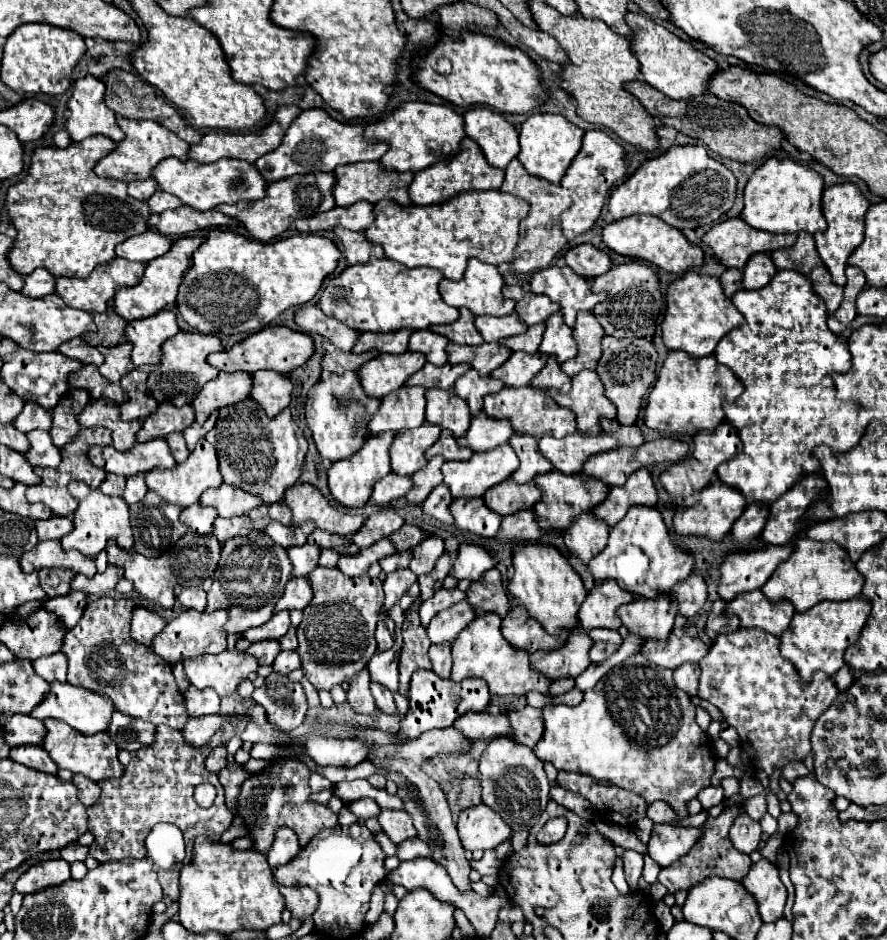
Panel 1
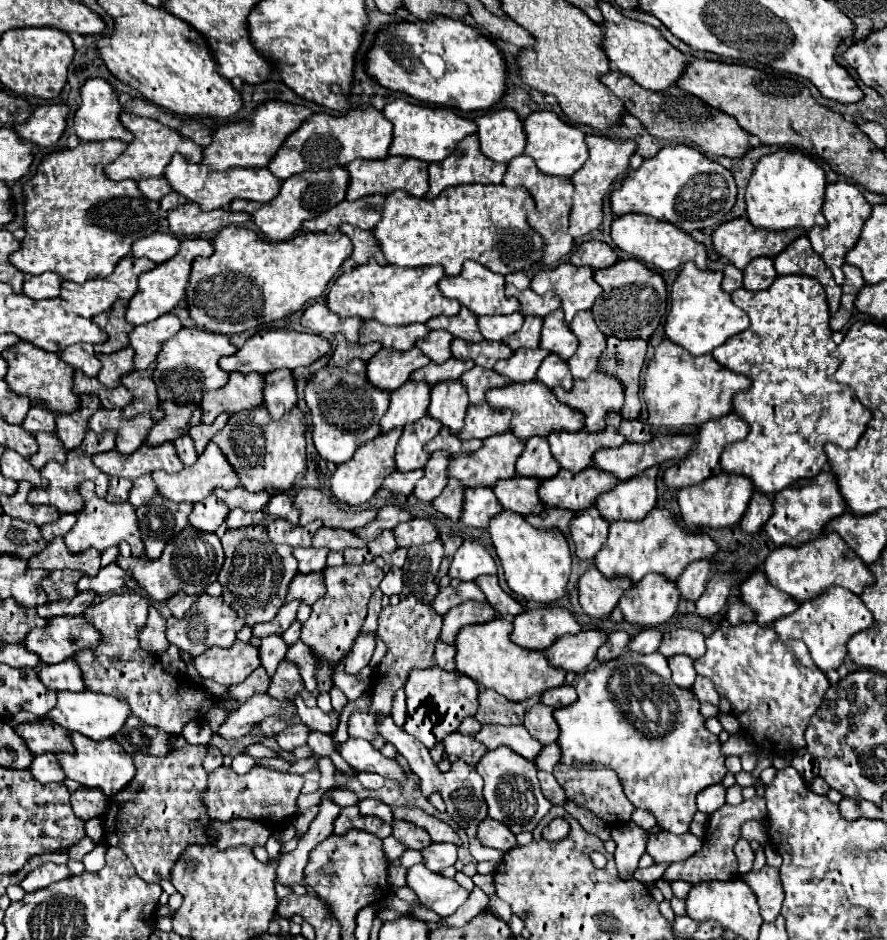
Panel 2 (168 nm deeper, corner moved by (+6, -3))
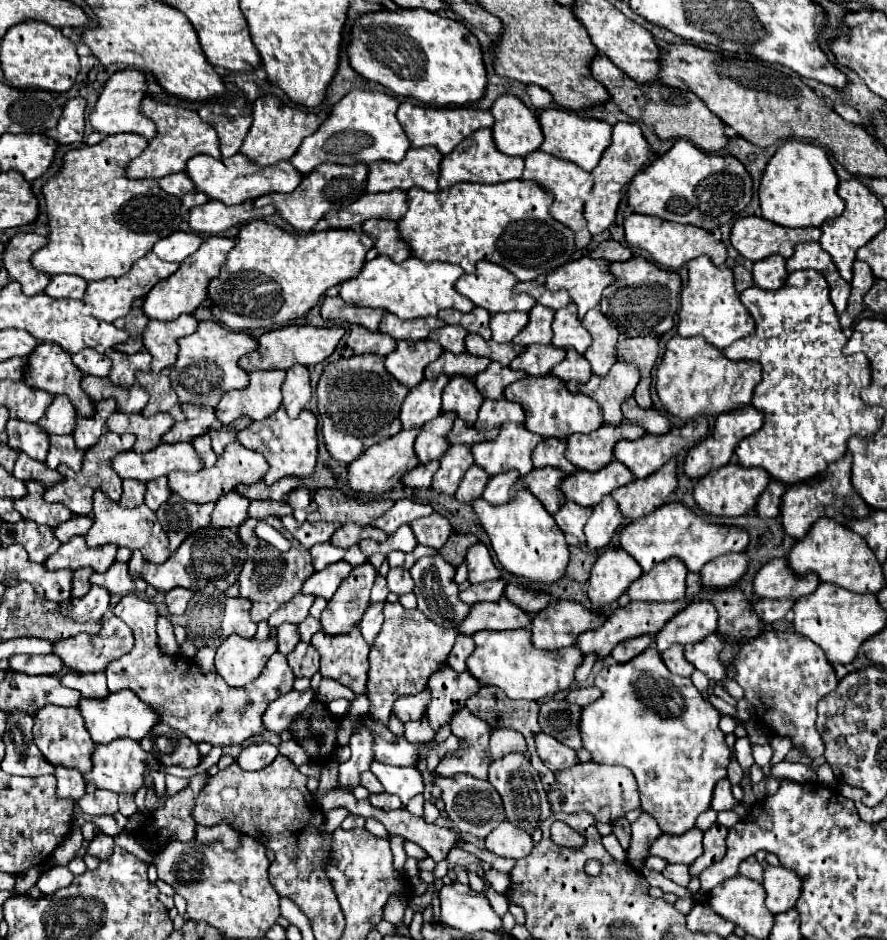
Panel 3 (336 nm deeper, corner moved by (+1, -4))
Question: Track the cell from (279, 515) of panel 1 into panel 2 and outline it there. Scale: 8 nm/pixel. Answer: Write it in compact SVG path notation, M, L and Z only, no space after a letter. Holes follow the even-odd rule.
M281 492L281 494L277 494L277 496L273 496L273 498L269 500L267 512L273 514L273 516L277 516L277 518L289 520L289 522L293 522L293 524L299 522L299 512L297 512L297 508L295 508L295 504L293 504L293 498L291 498L289 494L285 494L285 492Z

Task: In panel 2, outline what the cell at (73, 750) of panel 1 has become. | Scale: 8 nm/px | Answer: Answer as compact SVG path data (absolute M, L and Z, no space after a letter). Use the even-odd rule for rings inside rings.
M77 732L71 734L73 738L73 746L75 746L75 754L57 754L67 778L81 782L87 788L99 788L105 792L105 796L117 794L121 792L121 788L129 786L133 776L135 776L135 766L133 766L133 756L127 754L121 744L117 744L117 740L109 738L109 740L89 740Z

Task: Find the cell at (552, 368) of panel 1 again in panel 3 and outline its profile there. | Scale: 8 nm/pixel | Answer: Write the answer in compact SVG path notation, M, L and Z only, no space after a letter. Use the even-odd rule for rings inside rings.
M568 349L564 361L552 369L552 375L562 381L574 381L580 385L592 377L592 371L590 371L590 363L580 353L574 353L574 349Z

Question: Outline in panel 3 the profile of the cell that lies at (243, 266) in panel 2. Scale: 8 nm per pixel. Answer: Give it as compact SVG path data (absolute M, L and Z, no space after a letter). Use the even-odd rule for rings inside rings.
M250 221L240 227L236 245L228 253L220 275L208 285L210 311L220 325L232 331L284 325L302 317L332 285L356 277L372 245L372 237L362 231L288 233L266 221Z

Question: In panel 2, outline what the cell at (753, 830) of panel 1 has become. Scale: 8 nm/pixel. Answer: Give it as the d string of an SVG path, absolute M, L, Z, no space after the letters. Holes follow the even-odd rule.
M739 838L737 844L735 844L735 856L737 856L737 862L739 862L739 868L737 868L737 874L739 876L745 876L751 872L753 868L753 850L749 846L749 842L745 838Z

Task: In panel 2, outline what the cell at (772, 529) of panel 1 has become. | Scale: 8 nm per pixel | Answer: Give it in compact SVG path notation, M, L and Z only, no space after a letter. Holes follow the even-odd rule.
M825 470L819 476L815 476L811 484L803 484L803 480L799 480L799 484L793 484L789 488L777 492L773 498L773 516L767 520L763 530L777 546L781 546L781 544L801 546L801 544L821 536L825 524L831 518L843 514L845 510L847 510L845 500L841 496L839 488L835 486L831 472ZM823 498L829 498L829 506L823 506Z

